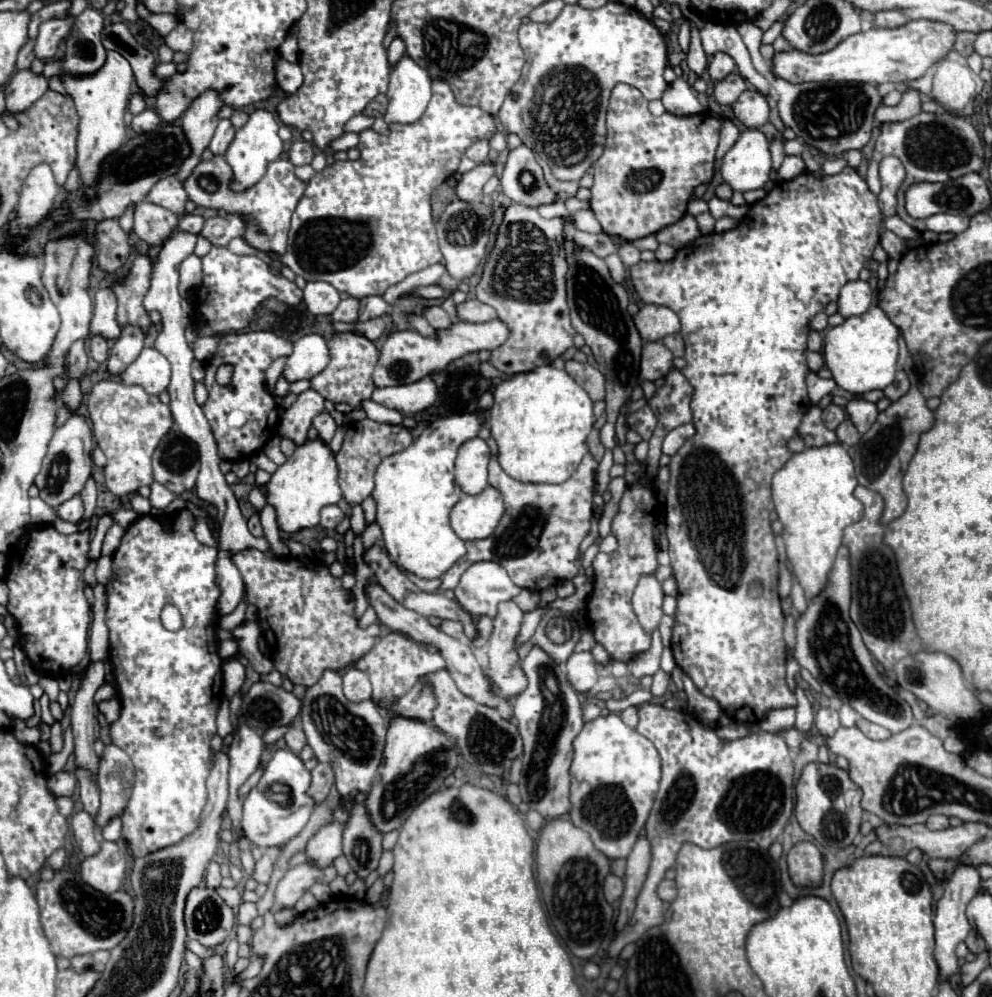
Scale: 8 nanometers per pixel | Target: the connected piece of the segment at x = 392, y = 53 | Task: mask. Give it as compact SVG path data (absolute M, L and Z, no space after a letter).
M395 36L393 42L389 44L389 62L395 64L403 54L405 54L405 42L399 36Z

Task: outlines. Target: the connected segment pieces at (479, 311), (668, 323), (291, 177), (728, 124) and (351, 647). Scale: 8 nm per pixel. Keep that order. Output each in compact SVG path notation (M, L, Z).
M469 298L463 304L457 304L457 316L465 322L489 322L489 320L497 318L497 314L495 314L495 310L491 310L491 306L481 304L475 298Z
M643 306L635 316L635 326L645 342L657 342L679 332L679 316L665 306Z
M213 156L211 160L199 162L199 166L193 170L193 174L185 182L185 190L191 200L195 200L197 206L203 208L213 208L213 210L225 210L229 214L237 214L243 218L245 232L243 240L261 250L261 252L273 252L277 256L287 252L287 234L291 228L291 216L307 188L305 182L301 182L295 176L295 166L289 160L275 160L267 166L265 176L251 188L243 192L233 192L231 190L231 180L233 180L233 170L227 164L223 156Z
M721 118L721 142L719 142L719 148L717 148L717 164L721 164L721 158L723 154L737 142L739 138L739 128L735 128L735 124L729 120L729 118Z
M255 548L241 550L233 562L245 582L245 602L257 606L259 622L273 630L281 630L273 664L275 670L285 674L293 684L313 686L323 670L343 670L355 664L377 642L377 624L369 628L357 626L357 620L351 616L353 600L347 600L341 580L333 578L325 564L305 566L297 558L269 558Z

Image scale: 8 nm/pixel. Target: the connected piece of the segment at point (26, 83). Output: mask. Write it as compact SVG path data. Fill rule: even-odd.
M31 70L15 72L11 82L7 86L3 86L5 100L7 100L7 112L11 112L11 114L25 112L47 90L49 90L49 84L43 76L37 76Z

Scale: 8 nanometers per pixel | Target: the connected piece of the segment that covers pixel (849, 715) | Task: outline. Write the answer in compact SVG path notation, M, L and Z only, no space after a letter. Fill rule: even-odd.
M847 704L841 706L839 714L841 714L841 726L845 726L845 728L855 726L855 722L857 722L857 718L859 718L859 716L855 714L855 710L851 710L851 706L847 706Z

